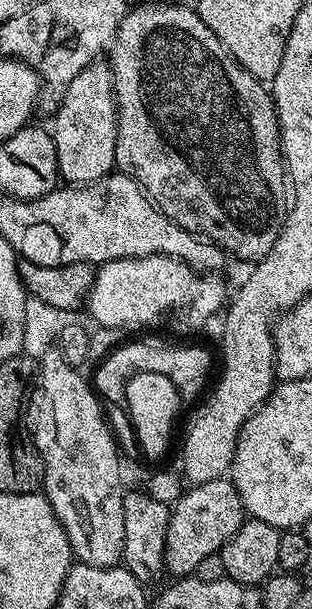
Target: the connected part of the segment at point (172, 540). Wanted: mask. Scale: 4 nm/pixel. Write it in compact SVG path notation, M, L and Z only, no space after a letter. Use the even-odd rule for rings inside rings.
M230 478L194 484L182 492L170 510L165 538L165 568L175 577L194 574L203 558L220 552L245 520L244 507Z

